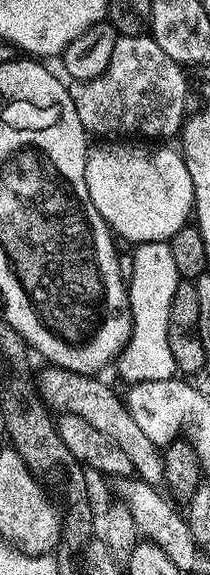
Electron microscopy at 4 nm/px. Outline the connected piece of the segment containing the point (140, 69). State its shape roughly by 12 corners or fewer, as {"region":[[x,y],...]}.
{"region":[[149,34],[120,36],[70,85],[95,138],[171,136],[187,76]]}

